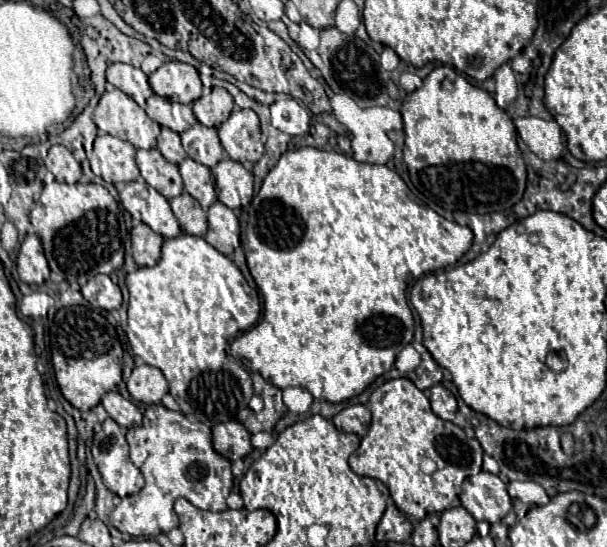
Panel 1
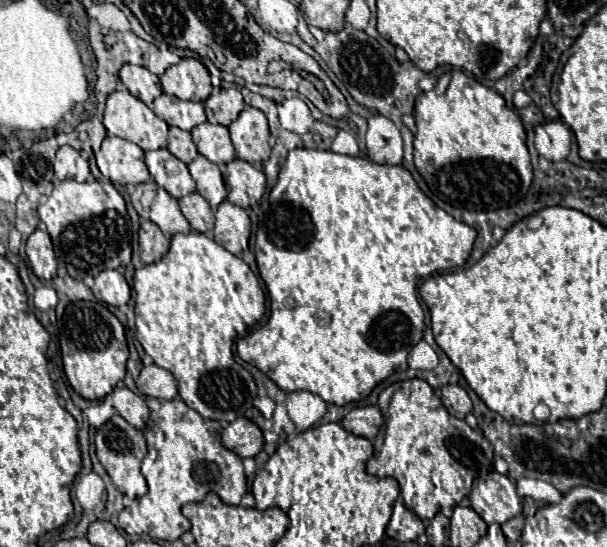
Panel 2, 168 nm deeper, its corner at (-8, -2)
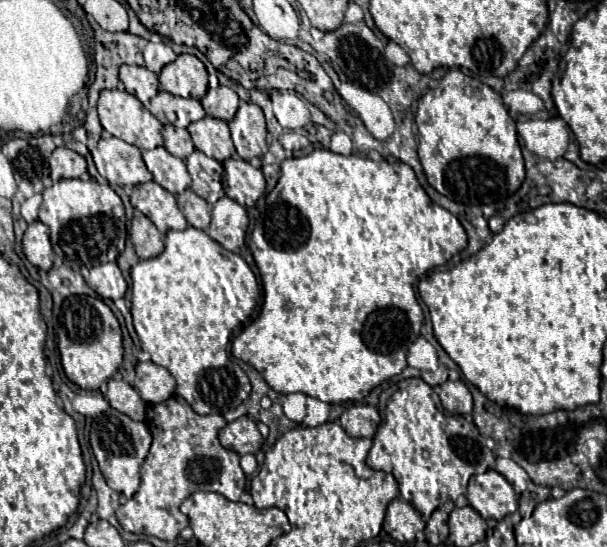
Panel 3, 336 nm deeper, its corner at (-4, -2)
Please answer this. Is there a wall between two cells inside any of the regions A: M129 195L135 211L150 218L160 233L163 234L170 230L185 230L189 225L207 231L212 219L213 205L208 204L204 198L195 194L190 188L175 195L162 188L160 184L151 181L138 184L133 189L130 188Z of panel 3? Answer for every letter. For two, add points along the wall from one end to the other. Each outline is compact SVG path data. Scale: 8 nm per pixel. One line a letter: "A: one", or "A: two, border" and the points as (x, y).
A: two, border (175, 195), (177, 207), (188, 225)

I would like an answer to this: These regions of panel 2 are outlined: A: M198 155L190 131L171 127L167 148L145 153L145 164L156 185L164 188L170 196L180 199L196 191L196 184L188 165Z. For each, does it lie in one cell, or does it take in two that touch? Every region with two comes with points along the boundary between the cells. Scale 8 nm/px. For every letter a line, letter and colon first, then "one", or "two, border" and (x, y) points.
A: two, border (166, 148), (177, 157), (187, 165)

